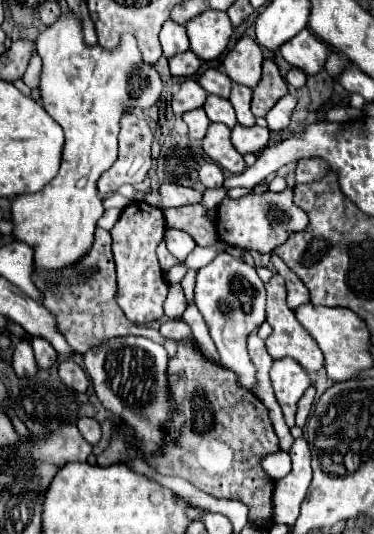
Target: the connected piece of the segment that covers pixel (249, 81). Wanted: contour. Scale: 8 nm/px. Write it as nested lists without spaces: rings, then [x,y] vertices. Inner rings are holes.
[[[241,37],[223,59],[223,67],[229,79],[249,89],[257,87],[261,79],[261,63],[263,63],[263,51],[259,43],[251,37]]]

